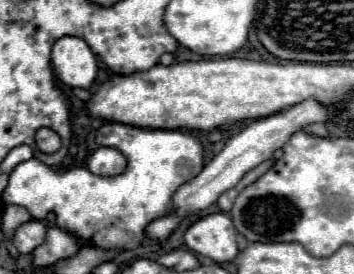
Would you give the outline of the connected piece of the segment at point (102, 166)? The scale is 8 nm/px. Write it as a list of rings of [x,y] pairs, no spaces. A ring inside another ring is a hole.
[[[100,147],[86,159],[86,167],[94,175],[118,175],[124,171],[124,157],[120,151],[110,147]]]

